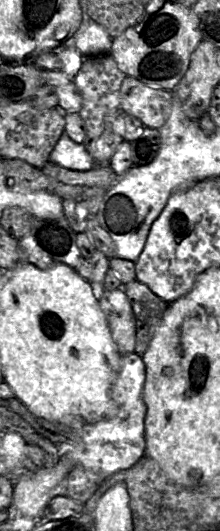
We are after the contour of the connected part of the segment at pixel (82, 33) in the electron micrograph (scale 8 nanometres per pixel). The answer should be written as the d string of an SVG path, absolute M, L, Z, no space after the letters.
M85 17L73 36L73 45L85 57L110 53L113 38L89 17Z

